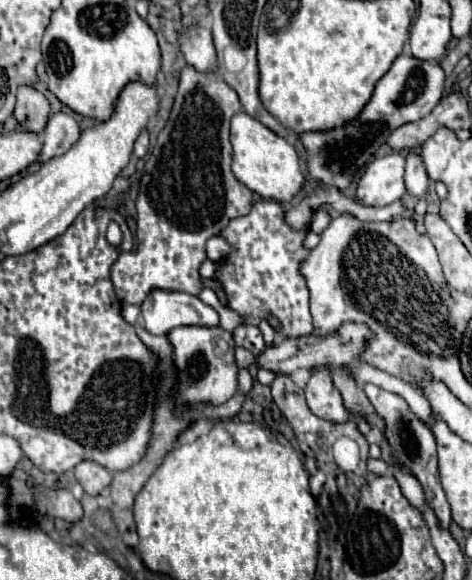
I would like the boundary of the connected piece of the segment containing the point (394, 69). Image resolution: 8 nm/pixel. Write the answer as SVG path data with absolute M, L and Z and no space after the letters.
M413 56L395 58L389 72L375 84L371 100L357 114L357 118L327 132L293 134L305 148L309 176L325 186L347 190L355 182L355 174L363 170L367 160L385 144L395 128L425 118L437 106L441 100L443 82L445 74L437 62L423 62Z

